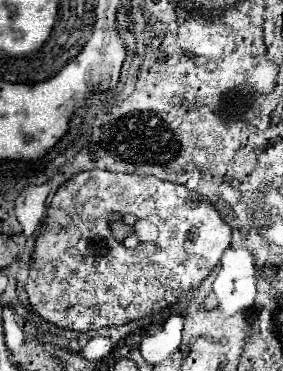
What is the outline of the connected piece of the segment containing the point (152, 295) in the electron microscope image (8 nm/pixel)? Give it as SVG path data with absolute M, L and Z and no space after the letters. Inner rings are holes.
M88 170L88 172L80 172L74 178L70 178L64 186L58 188L58 192L54 194L50 206L48 206L48 216L44 220L44 226L40 230L40 236L36 240L36 248L32 254L32 264L30 264L30 276L26 282L26 292L30 298L30 308L34 310L34 314L38 314L42 320L54 324L56 328L62 330L74 330L74 332L88 332L88 330L98 330L98 328L112 328L112 326L124 326L128 322L134 320L142 320L148 318L152 314L158 314L178 302L184 302L188 298L190 292L194 292L200 282L218 266L224 250L230 246L230 226L220 218L220 214L208 204L208 200L204 200L202 196L198 196L196 192L188 192L184 186L180 184L172 184L172 182L164 182L158 180L156 176L138 176L138 174L116 174L116 172L108 172L108 170ZM112 212L120 212L120 214L134 214L136 218L144 218L150 220L154 226L158 226L158 238L156 242L150 244L138 244L134 250L124 248L124 244L116 242L116 240L108 240L108 216Z

